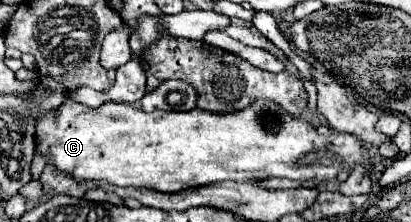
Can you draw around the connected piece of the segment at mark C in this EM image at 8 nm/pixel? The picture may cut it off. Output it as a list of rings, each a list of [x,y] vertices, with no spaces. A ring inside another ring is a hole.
[[[65,97],[65,101],[47,111],[39,111],[35,117],[35,153],[45,155],[57,171],[69,173],[77,183],[87,181],[107,181],[117,187],[137,187],[153,189],[163,193],[175,193],[189,187],[211,185],[225,179],[249,181],[249,179],[267,179],[267,177],[287,177],[297,181],[317,179],[325,183],[341,169],[349,169],[355,163],[371,165],[369,155],[365,153],[363,141],[355,135],[319,135],[317,129],[305,117],[291,117],[283,113],[279,105],[271,101],[255,101],[251,109],[239,113],[205,113],[203,109],[191,109],[185,113],[173,111],[153,111],[145,113],[127,103],[107,101],[95,109]]]

